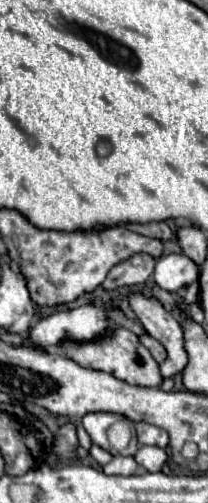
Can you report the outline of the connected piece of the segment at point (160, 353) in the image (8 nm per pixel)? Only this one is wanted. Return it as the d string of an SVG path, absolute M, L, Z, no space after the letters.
M141 336L141 344L151 352L151 356L161 364L161 362L165 362L165 358L167 358L167 350L155 340L155 338L151 338L151 336Z

